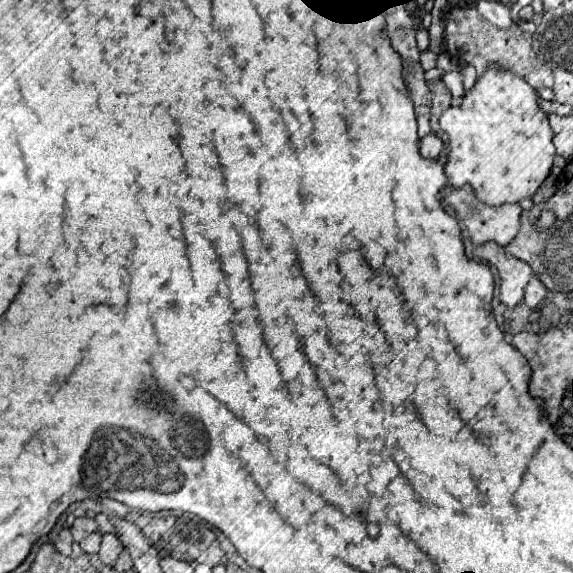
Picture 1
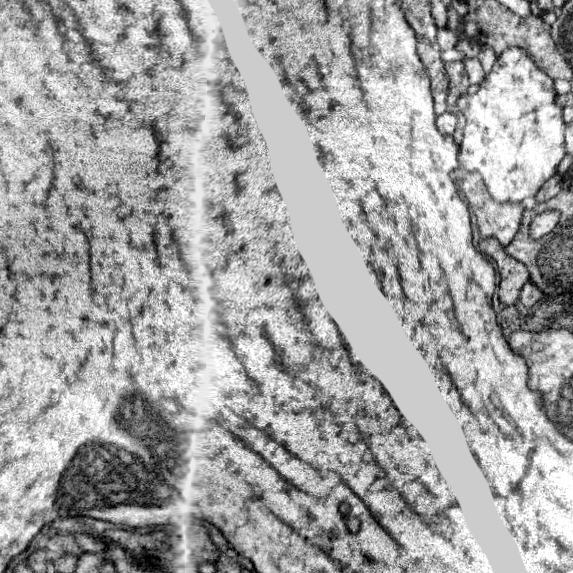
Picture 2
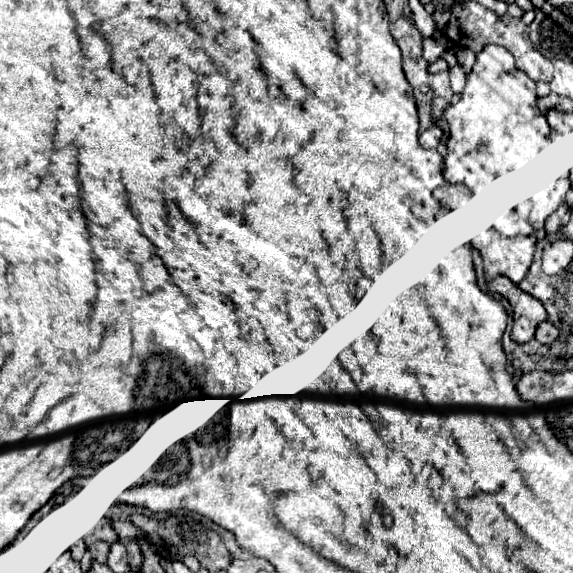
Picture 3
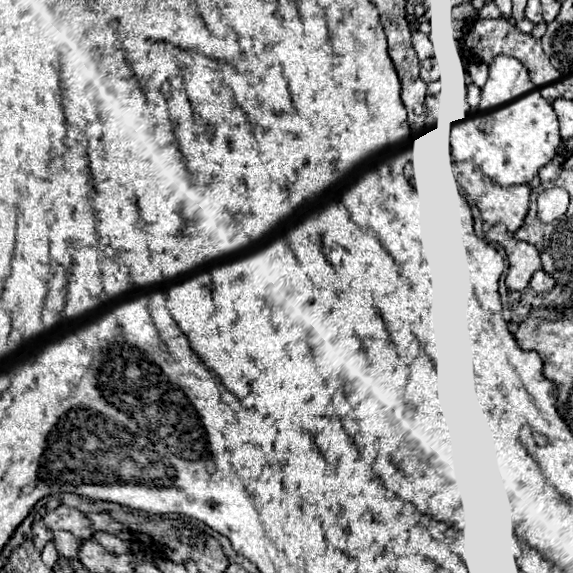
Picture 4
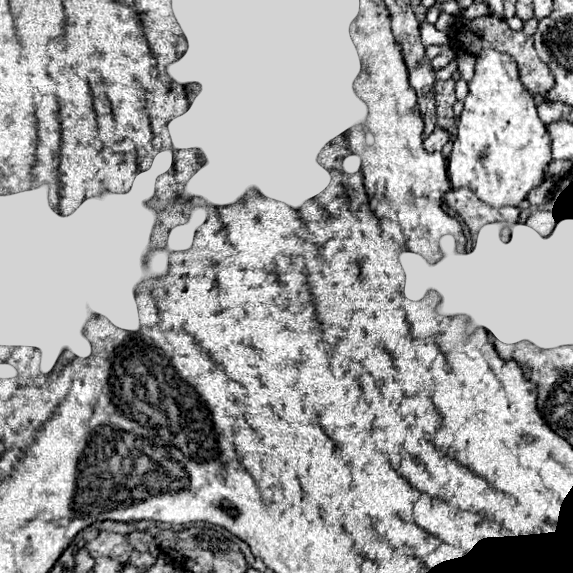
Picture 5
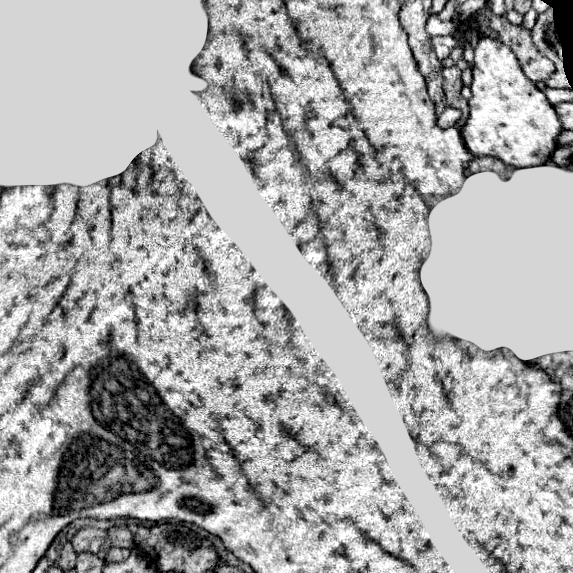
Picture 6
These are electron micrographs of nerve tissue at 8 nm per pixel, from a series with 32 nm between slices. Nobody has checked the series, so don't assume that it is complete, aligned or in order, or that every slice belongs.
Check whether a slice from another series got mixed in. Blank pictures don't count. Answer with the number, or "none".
none

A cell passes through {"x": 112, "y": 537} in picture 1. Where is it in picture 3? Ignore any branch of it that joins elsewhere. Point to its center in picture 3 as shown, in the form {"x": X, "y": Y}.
{"x": 118, "y": 558}

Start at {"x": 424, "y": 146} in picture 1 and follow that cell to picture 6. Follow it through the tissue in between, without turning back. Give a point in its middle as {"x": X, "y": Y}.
{"x": 451, "y": 116}

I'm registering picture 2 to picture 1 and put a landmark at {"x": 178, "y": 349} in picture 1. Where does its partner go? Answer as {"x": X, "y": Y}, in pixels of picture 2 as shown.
{"x": 158, "y": 373}

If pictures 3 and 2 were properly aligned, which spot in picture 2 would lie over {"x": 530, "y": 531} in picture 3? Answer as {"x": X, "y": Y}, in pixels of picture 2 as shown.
{"x": 552, "y": 530}

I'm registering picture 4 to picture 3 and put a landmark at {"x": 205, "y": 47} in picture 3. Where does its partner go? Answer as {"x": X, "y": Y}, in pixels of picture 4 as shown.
{"x": 200, "y": 73}

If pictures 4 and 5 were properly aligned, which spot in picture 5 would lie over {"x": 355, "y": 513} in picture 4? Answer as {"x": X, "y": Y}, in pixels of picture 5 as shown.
{"x": 387, "y": 519}

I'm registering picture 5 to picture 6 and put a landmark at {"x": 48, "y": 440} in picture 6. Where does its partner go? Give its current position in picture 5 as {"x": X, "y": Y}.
{"x": 65, "y": 439}

